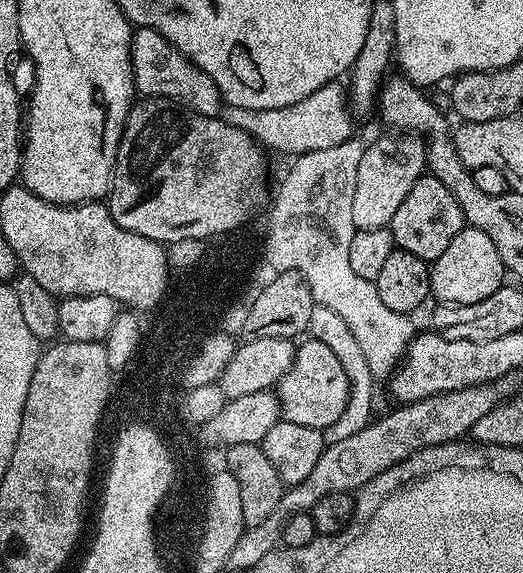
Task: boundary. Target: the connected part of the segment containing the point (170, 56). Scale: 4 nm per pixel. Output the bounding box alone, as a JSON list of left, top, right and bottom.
[132,27,221,117]

